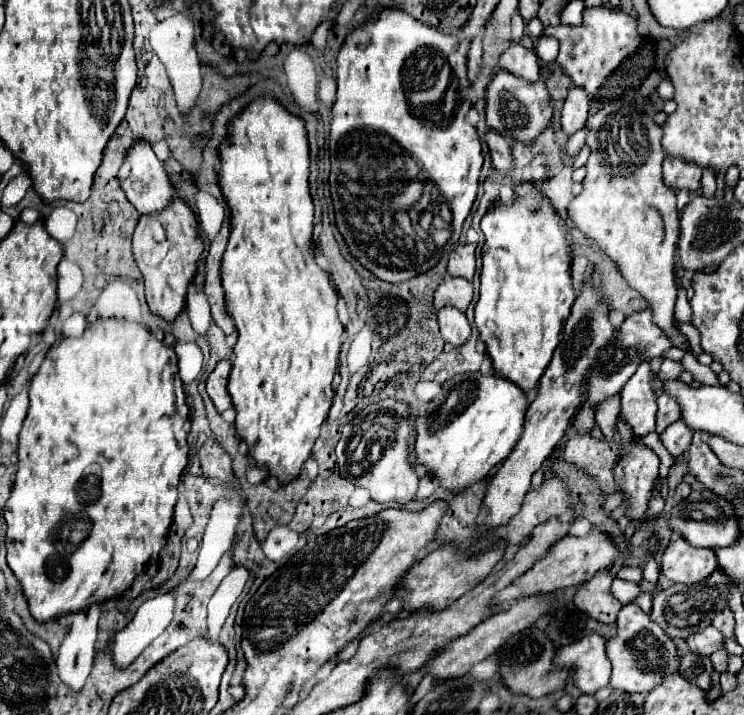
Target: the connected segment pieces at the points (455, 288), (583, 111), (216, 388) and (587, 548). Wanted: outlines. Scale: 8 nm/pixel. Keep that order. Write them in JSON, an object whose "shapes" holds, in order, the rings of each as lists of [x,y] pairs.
{"shapes":[[[[446,278],[434,294],[434,308],[440,310],[442,306],[458,308],[466,312],[468,304],[472,302],[472,284],[464,278]]],[[[572,88],[562,108],[562,130],[572,136],[576,134],[588,118],[588,96],[582,88]]],[[[222,360],[222,362],[218,362],[218,366],[214,368],[214,372],[206,380],[206,392],[212,398],[212,402],[214,402],[214,406],[216,406],[216,410],[220,414],[232,406],[230,394],[226,390],[230,370],[232,370],[232,362],[230,360]]],[[[590,532],[584,538],[574,538],[574,536],[564,536],[560,542],[554,542],[552,548],[546,552],[544,558],[540,558],[532,568],[528,568],[520,578],[516,578],[510,586],[506,586],[504,590],[500,590],[494,600],[494,614],[496,612],[504,612],[508,610],[508,606],[512,606],[514,602],[522,600],[522,598],[530,598],[530,596],[540,596],[540,594],[550,594],[556,590],[564,590],[570,586],[578,586],[586,580],[590,580],[598,570],[608,568],[622,552],[612,544],[610,536],[606,534],[598,534],[598,532]]]]}

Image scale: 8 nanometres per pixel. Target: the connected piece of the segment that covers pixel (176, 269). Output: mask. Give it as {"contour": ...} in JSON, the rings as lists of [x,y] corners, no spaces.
{"contour":[[[174,198],[174,204],[162,212],[140,216],[140,222],[136,226],[132,246],[136,264],[146,284],[146,302],[150,306],[150,312],[164,318],[166,322],[174,322],[174,318],[186,308],[188,286],[196,278],[198,262],[204,252],[204,240],[198,238],[198,222],[188,204],[180,198]]]}

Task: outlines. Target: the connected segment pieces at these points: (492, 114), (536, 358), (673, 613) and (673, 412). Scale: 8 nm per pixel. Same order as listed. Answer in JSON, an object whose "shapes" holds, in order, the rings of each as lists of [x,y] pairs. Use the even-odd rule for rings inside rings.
{"shapes":[[[[498,70],[492,78],[486,94],[488,94],[486,124],[490,130],[500,132],[508,142],[522,142],[522,144],[530,146],[548,128],[554,108],[552,108],[550,94],[548,94],[544,80],[538,80],[532,84],[532,82],[526,82],[524,78],[508,74],[506,70]]],[[[528,184],[526,188],[530,190],[516,196],[512,206],[500,204],[482,218],[486,242],[482,248],[482,286],[474,322],[486,344],[486,354],[490,354],[494,372],[528,394],[538,388],[562,340],[560,332],[574,304],[574,288],[568,240],[558,226],[558,216],[544,192],[544,184]],[[530,204],[540,204],[540,210],[532,212]]],[[[712,574],[706,582],[698,582],[694,586],[670,586],[668,590],[660,590],[654,596],[654,606],[650,612],[650,620],[656,622],[670,638],[686,638],[710,626],[714,614],[726,608],[726,578],[722,574]]],[[[662,394],[658,398],[658,414],[656,414],[656,432],[662,434],[662,430],[678,420],[678,404],[674,398]]]]}

